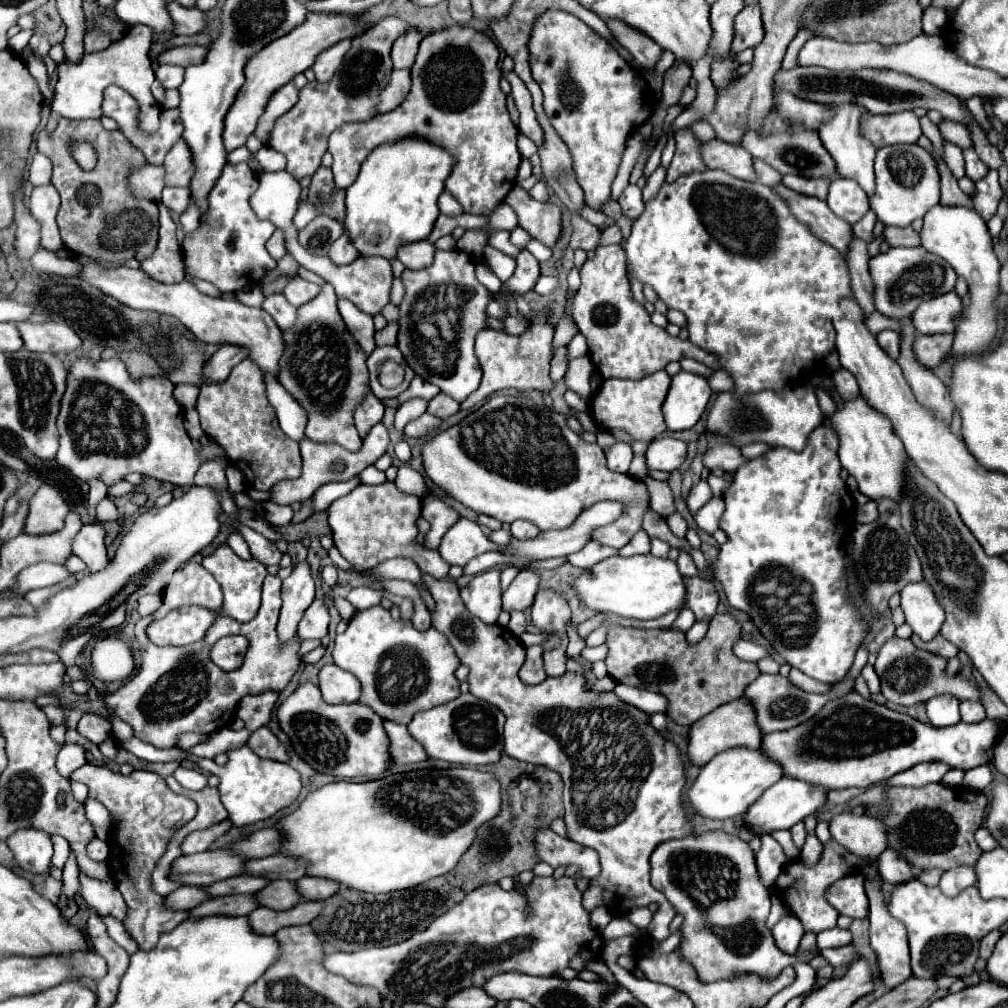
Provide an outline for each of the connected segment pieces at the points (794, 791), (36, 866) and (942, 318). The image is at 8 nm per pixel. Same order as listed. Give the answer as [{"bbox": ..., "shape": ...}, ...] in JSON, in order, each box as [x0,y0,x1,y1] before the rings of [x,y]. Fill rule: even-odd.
[{"bbox":[744,777,828,835],"shape":[[[782,777],[782,781],[774,783],[770,789],[766,789],[766,793],[760,797],[760,801],[754,803],[746,811],[744,823],[756,835],[764,835],[764,833],[770,833],[776,829],[790,829],[798,821],[804,821],[810,813],[816,813],[820,807],[824,807],[826,795],[828,795],[828,791],[824,787],[810,785],[810,783],[806,783],[802,779],[794,779],[794,777]]]},{"bbox":[8,829,52,873],"shape":[[[18,829],[8,837],[8,847],[24,871],[46,873],[50,869],[52,841],[42,829]]]},{"bbox":[912,291,962,333],"shape":[[[950,291],[934,297],[934,301],[924,301],[914,311],[912,323],[918,333],[954,333],[954,319],[958,315],[962,315],[962,301],[954,291]]]}]

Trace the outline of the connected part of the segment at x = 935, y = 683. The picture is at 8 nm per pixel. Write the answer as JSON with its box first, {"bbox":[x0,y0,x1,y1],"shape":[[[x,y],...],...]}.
{"bbox":[874,637,982,701],"shape":[[[892,637],[878,651],[874,669],[882,681],[882,695],[888,701],[928,701],[936,695],[944,695],[944,693],[954,695],[960,701],[964,701],[964,699],[982,701],[982,693],[980,693],[976,679],[968,679],[964,675],[946,675],[946,663],[948,661],[944,657],[918,649],[910,639]]]}

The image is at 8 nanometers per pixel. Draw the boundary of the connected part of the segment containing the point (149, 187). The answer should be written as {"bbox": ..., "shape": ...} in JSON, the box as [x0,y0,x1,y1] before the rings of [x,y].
{"bbox":[130,165,164,201],"shape":[[[144,165],[130,175],[130,187],[136,197],[146,197],[150,201],[160,201],[160,193],[164,189],[164,167]]]}

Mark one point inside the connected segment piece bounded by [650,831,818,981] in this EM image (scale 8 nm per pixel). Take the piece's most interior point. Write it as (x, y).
(712, 879)

